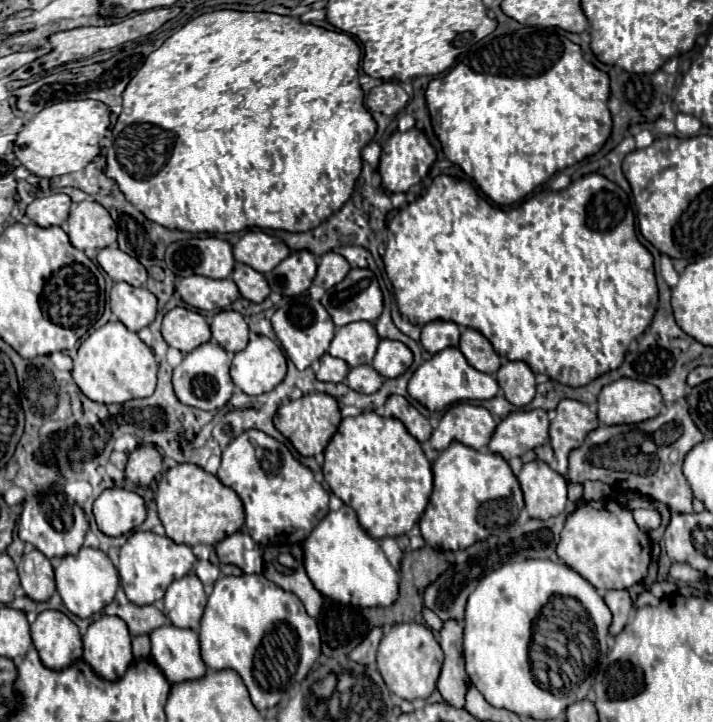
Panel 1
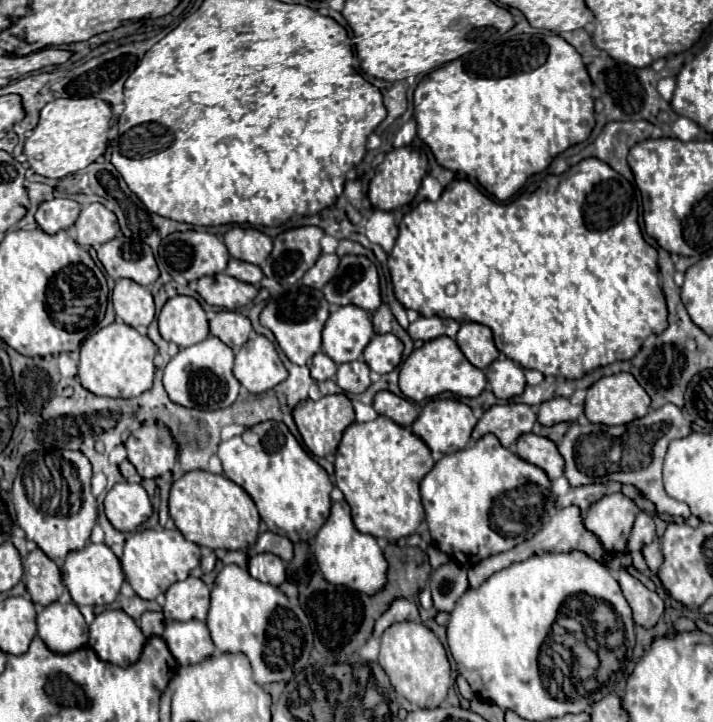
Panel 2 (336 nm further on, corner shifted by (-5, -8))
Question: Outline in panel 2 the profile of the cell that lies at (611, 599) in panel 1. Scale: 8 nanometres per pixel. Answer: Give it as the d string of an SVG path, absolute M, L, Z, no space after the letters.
M625 569L617 571L617 581L623 589L627 603L633 609L635 623L643 625L645 629L653 629L663 613L663 599L655 591L649 591L639 579L631 577Z

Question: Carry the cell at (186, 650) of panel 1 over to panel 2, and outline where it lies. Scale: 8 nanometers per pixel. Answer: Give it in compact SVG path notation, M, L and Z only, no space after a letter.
M191 619L185 623L183 621L169 623L165 627L163 639L167 641L179 665L199 663L217 651L213 647L205 621L197 621L197 619Z

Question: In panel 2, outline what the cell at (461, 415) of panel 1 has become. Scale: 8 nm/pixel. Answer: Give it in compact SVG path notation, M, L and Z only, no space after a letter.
M447 397L429 401L421 409L421 415L411 423L411 429L431 451L455 453L467 447L475 423L477 417L471 407Z

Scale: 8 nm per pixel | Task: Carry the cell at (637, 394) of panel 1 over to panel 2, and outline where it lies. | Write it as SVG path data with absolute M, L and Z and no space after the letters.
M617 373L609 377L601 377L587 389L585 397L585 417L591 423L603 423L603 425L625 425L633 419L645 417L649 411L651 399L645 393L645 389L633 379L629 373Z

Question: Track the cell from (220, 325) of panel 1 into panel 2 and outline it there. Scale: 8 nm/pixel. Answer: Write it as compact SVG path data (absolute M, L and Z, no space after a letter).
M217 311L215 317L209 321L209 325L211 333L231 349L243 347L245 341L249 339L249 333L253 331L251 321L237 311Z

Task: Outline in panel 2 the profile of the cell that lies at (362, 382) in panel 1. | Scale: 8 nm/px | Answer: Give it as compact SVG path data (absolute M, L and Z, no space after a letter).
M361 359L349 361L349 363L341 363L337 367L337 385L345 393L363 393L371 385L369 373L371 373L371 369Z

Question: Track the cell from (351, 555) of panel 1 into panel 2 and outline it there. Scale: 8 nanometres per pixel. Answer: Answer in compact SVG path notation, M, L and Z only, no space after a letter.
M337 501L331 505L329 519L325 521L325 525L315 537L313 553L317 557L319 569L323 571L329 583L345 585L363 591L367 595L373 595L379 589L383 589L387 581L387 561L381 553L381 547L377 545L377 539L373 535L365 535L355 529L347 501Z

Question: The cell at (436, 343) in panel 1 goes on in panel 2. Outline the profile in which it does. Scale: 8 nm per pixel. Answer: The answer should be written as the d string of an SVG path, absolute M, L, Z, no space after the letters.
M419 317L417 321L413 321L407 329L407 333L411 335L411 339L423 339L423 341L431 341L435 337L447 335L447 337L455 337L459 331L459 323L453 319L439 319L439 317Z

